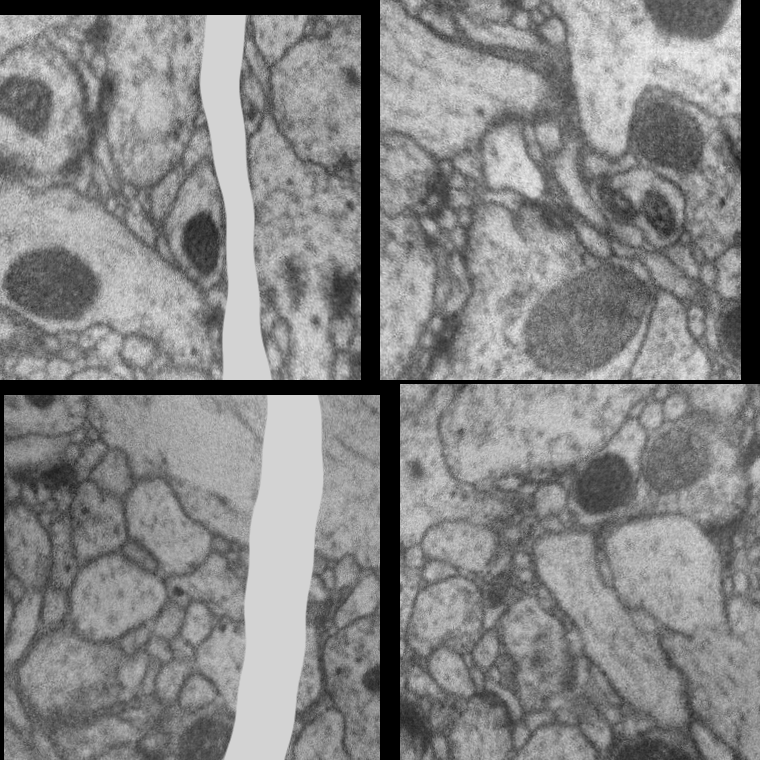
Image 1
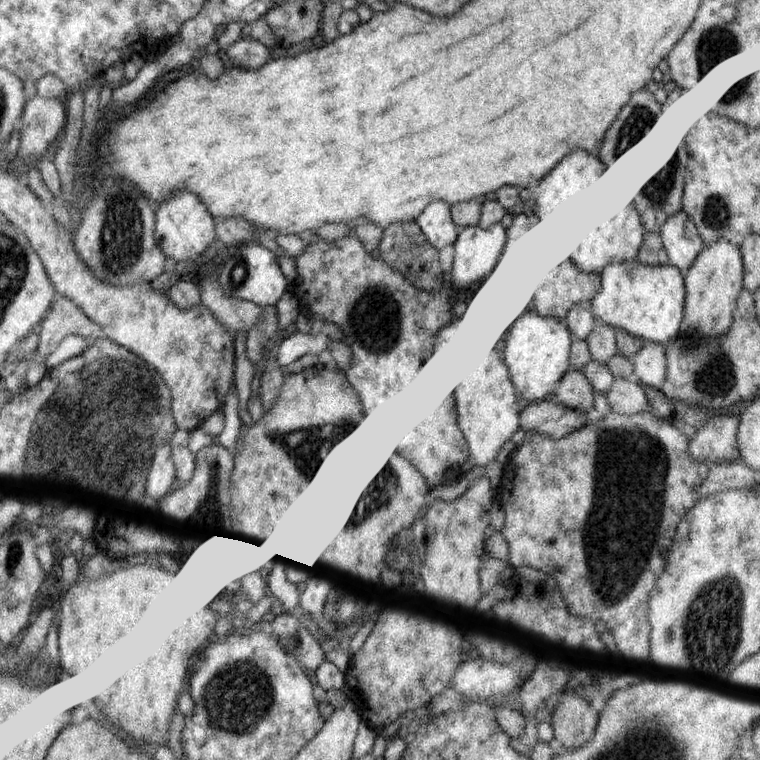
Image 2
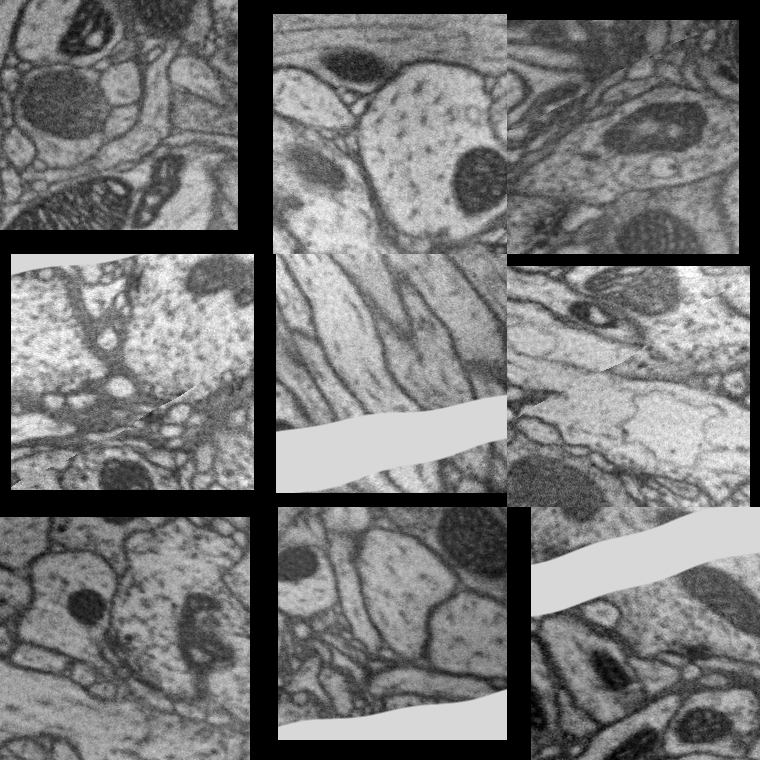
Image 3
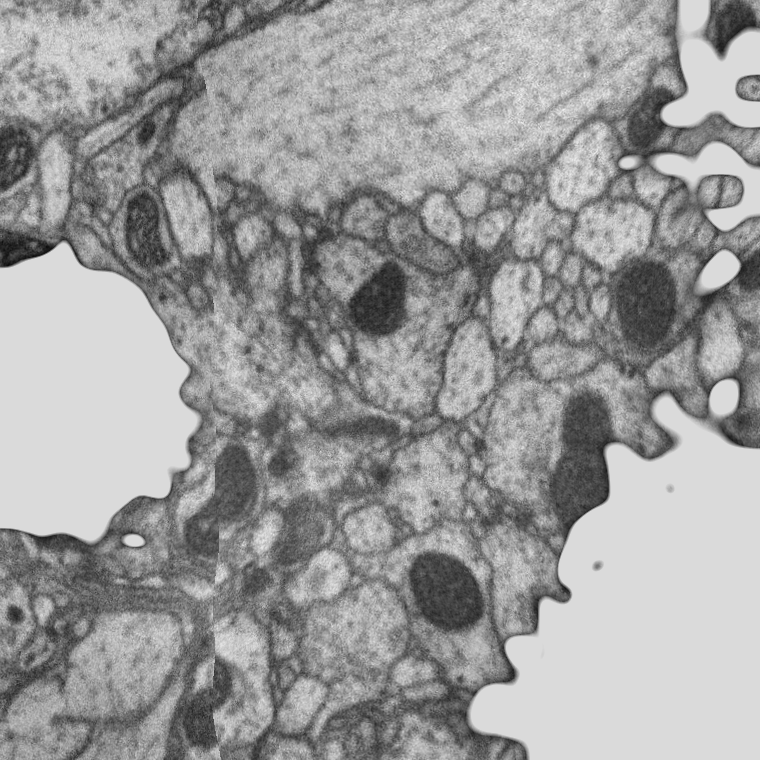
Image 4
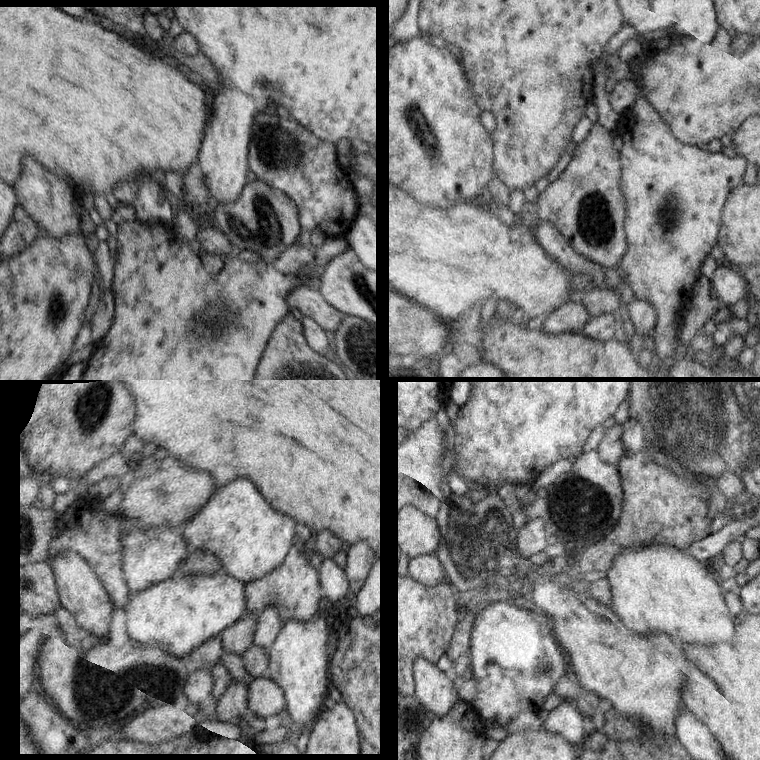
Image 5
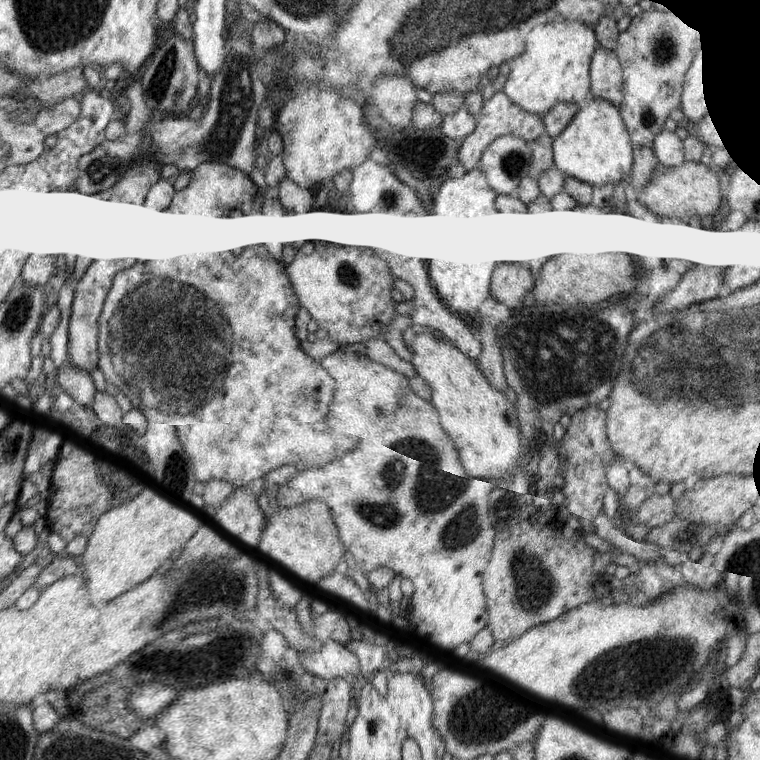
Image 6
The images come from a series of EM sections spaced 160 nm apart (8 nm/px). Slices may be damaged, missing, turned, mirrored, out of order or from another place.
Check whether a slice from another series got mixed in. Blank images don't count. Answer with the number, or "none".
3

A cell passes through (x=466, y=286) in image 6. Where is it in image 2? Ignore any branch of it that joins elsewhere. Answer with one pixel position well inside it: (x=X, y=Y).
(x=539, y=349)

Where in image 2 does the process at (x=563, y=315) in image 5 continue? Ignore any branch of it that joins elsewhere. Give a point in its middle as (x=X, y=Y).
(x=574, y=720)

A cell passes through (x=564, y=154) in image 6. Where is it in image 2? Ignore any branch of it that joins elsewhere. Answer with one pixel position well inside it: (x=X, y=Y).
(x=647, y=303)

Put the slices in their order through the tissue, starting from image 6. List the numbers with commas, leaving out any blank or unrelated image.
6, 1, 5, 4, 2

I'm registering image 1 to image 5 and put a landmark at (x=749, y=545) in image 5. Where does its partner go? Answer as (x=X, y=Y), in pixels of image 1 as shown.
(x=755, y=540)

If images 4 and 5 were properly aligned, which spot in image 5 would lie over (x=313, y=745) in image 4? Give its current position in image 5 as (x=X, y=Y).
(x=423, y=750)

